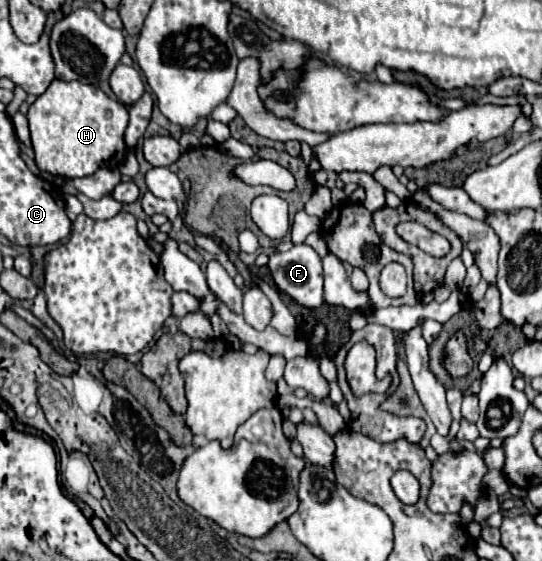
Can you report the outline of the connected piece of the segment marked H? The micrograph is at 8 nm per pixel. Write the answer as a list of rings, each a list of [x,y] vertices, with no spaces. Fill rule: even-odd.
[[[55,79],[29,107],[27,119],[35,163],[45,173],[63,179],[87,177],[99,167],[117,167],[125,159],[127,147],[123,133],[129,121],[127,107],[107,97],[97,85]]]

